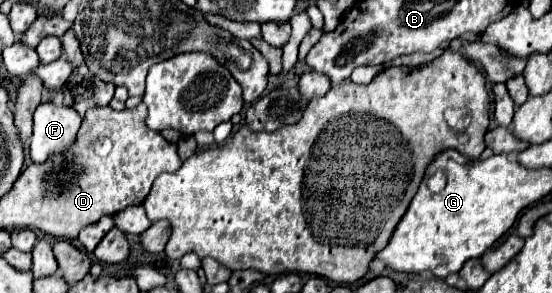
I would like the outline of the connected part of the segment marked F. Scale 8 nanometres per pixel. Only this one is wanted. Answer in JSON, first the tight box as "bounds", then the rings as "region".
{"bounds":[30,104,82,164],"region":[[[40,104],[34,112],[34,134],[30,138],[30,158],[36,164],[42,164],[50,158],[50,154],[64,154],[74,142],[76,134],[80,130],[82,118],[76,114],[76,110],[68,106],[56,108],[54,104]]]}

